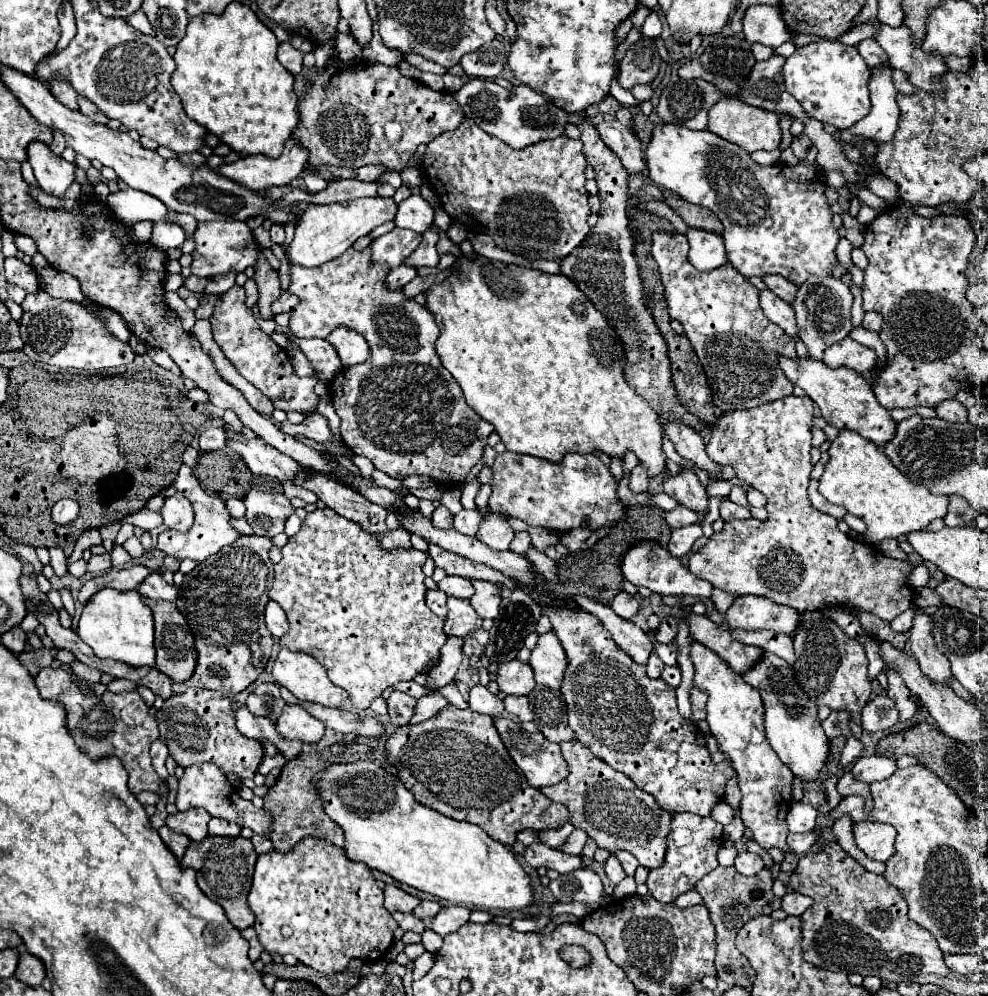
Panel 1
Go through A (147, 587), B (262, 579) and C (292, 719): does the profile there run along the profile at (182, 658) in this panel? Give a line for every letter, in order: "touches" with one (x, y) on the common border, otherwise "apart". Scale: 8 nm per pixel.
A: touches (157, 599)
B: touches (193, 636)
C: apart

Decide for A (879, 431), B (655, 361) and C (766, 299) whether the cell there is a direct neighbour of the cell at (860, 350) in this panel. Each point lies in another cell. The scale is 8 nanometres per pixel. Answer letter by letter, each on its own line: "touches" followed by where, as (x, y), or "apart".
A: touches (846, 367)
B: apart
C: apart

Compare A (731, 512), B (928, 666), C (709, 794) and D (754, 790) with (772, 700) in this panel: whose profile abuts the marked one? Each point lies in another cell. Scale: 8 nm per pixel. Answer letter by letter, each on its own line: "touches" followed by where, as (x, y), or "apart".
A: apart
B: apart
C: apart
D: touches (764, 727)

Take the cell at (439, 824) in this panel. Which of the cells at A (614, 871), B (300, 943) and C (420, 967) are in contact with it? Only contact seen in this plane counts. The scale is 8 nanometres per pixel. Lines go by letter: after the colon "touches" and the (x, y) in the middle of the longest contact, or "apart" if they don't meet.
A: apart
B: touches (355, 861)
C: apart

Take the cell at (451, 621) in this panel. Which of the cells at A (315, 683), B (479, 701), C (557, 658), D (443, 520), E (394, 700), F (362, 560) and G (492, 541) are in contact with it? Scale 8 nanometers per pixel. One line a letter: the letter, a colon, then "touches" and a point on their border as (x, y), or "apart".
A: apart
B: apart
C: apart
D: apart
E: apart
F: touches (443, 629)
G: apart

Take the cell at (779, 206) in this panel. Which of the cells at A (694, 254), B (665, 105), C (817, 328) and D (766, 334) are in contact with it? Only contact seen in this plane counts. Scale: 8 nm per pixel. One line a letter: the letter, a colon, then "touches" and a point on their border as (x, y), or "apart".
A: touches (725, 248)
B: touches (683, 126)
C: touches (815, 275)
D: touches (737, 270)

